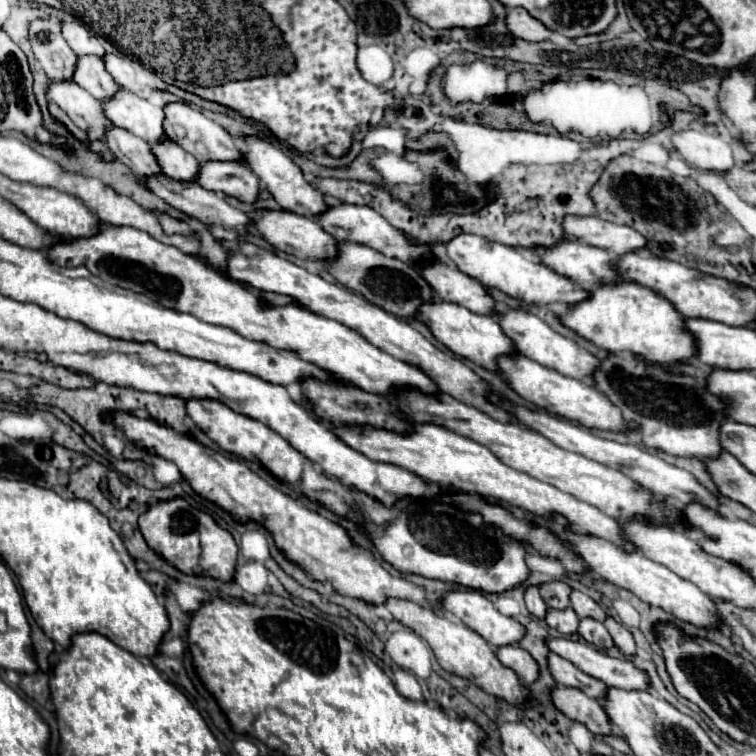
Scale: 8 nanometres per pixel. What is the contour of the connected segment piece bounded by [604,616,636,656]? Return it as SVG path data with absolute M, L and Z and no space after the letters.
M606 618L604 620L604 626L606 626L606 630L610 632L610 636L612 636L612 640L614 640L614 644L626 654L626 656L632 656L634 652L636 652L636 644L634 644L634 638L632 638L632 634L620 624L620 622L616 622L614 618Z

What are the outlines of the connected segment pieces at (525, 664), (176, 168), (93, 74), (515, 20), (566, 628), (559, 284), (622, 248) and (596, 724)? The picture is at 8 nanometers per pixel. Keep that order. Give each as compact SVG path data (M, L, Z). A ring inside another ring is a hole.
M518 644L500 646L496 650L496 656L502 664L506 664L508 668L514 668L524 684L532 684L540 676L540 668L538 668L536 660L524 648L520 648Z
M166 140L162 144L156 144L154 154L158 156L158 162L162 164L162 170L168 178L178 180L178 182L186 182L186 184L196 182L198 172L200 172L200 164L192 154L188 154L176 142Z
M80 56L74 82L88 90L98 100L110 100L122 86L108 74L104 62L98 56Z
M524 8L506 10L506 28L512 32L512 36L528 42L542 42L550 34L550 30L542 22L534 20Z
M548 608L546 610L546 618L544 622L558 630L560 634L568 636L568 634L574 634L578 630L578 616L572 608L564 608L564 610L554 610L554 608Z
M460 234L454 240L450 240L446 244L446 254L448 258L468 276L476 278L478 282L482 282L488 288L496 288L502 290L504 294L524 300L528 304L550 304L550 302L562 302L562 304L578 304L582 300L590 298L590 290L580 288L576 282L572 282L570 278L554 272L552 268L548 268L546 264L542 264L536 256L532 256L528 250L522 248L512 248L512 246L504 246L504 244L496 244L490 242L482 236L474 236L474 234Z
M566 216L566 234L578 238L584 244L604 248L614 256L624 256L638 248L646 248L648 240L630 226L618 226L598 216Z
M558 686L554 688L554 704L558 704L560 712L566 712L570 720L584 724L592 734L596 736L608 736L612 734L612 722L606 714L606 710L598 704L598 700L588 698L584 692L578 692L576 688Z

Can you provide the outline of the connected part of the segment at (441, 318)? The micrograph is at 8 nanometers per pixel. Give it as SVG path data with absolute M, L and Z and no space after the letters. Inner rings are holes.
M446 302L426 304L426 308L422 308L422 316L418 316L418 320L422 320L432 330L432 334L454 354L458 354L486 370L492 370L492 372L500 372L500 366L498 366L500 356L512 356L516 352L514 340L504 334L498 320L492 320L490 316L474 314L468 308L462 308L458 304L446 304Z

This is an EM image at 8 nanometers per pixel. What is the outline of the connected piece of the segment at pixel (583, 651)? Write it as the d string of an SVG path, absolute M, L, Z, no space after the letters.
M550 638L546 644L550 644L552 652L582 668L582 672L590 672L590 676L606 682L610 688L650 690L650 676L628 658L612 658L586 642L566 638Z

